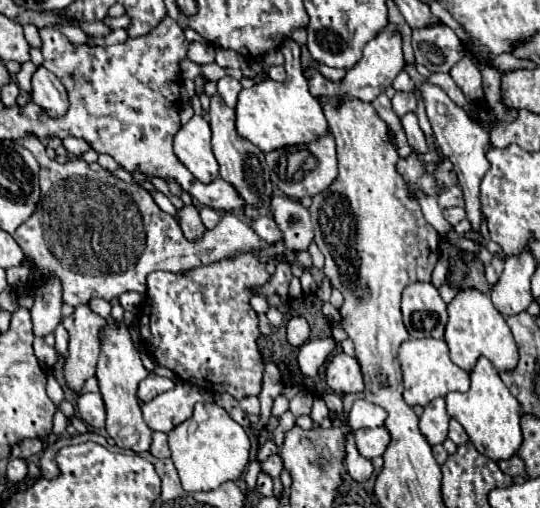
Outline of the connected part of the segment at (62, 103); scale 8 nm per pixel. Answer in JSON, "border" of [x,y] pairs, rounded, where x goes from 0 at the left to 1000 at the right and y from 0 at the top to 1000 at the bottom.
{"border":[[[72,130],[72,138],[61,146],[57,165],[61,165],[57,193],[65,205],[72,205],[72,213],[80,213],[87,228],[109,232],[124,224],[124,213],[128,213],[124,177],[117,173],[117,165],[106,157],[102,146]]]}

